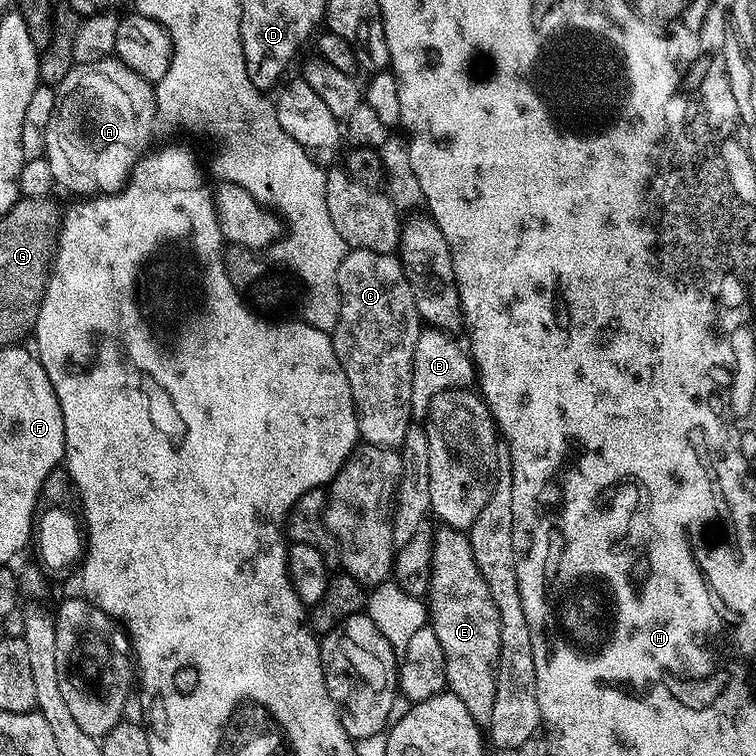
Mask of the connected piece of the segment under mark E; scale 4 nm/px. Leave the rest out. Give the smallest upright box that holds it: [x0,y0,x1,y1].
[426,526,500,725]

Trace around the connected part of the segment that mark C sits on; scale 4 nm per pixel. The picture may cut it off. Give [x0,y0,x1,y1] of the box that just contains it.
[330,248,422,449]

